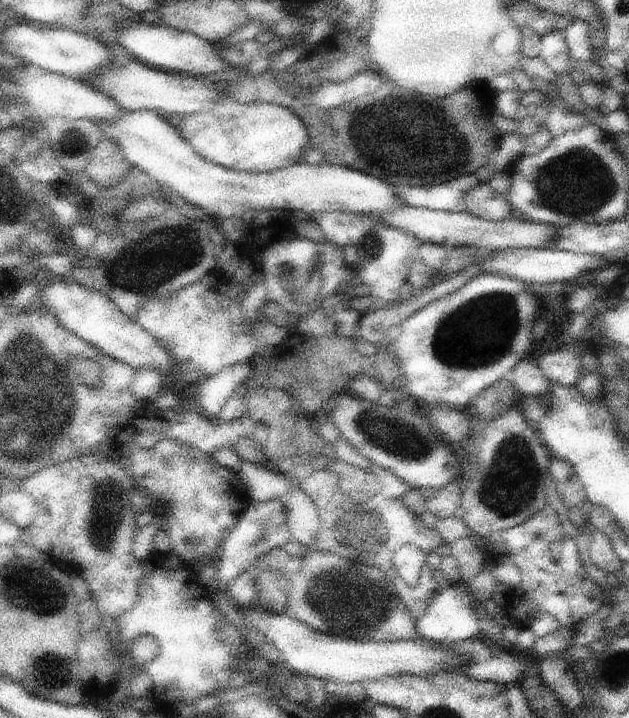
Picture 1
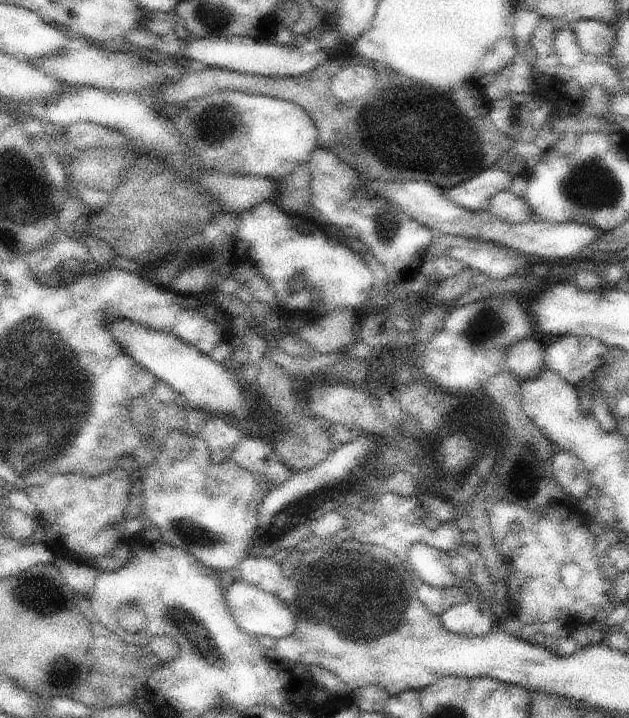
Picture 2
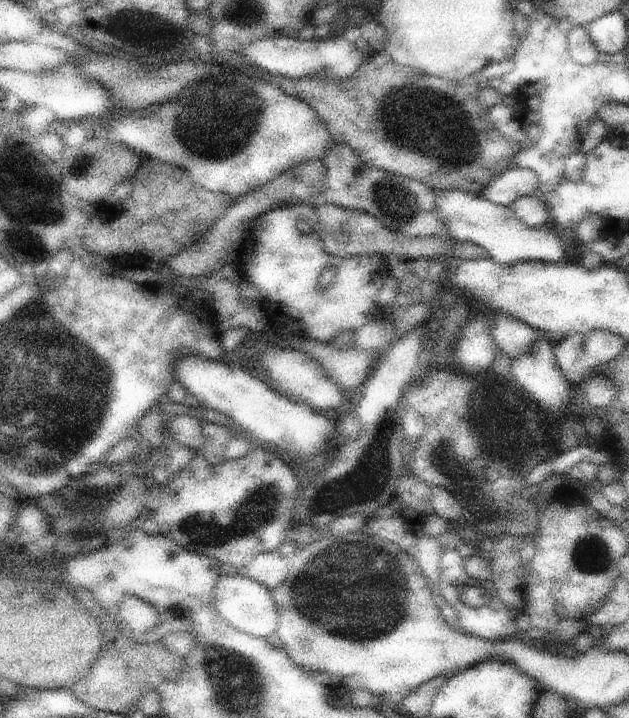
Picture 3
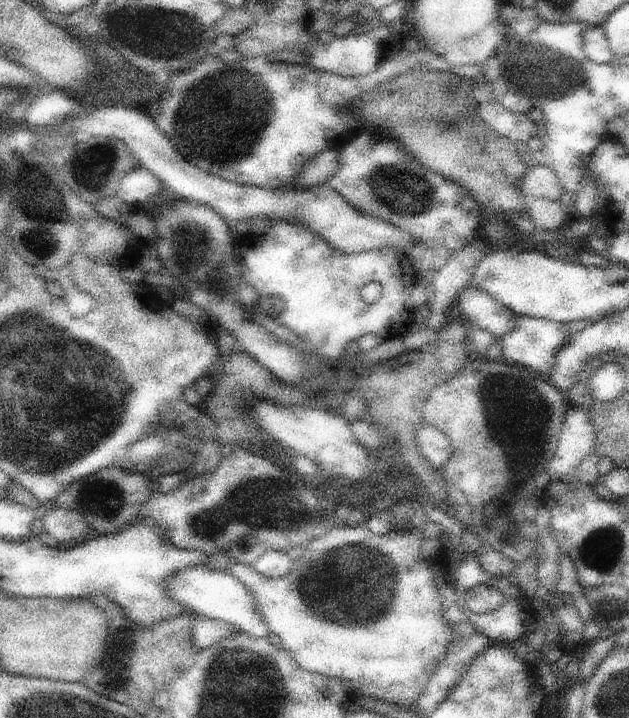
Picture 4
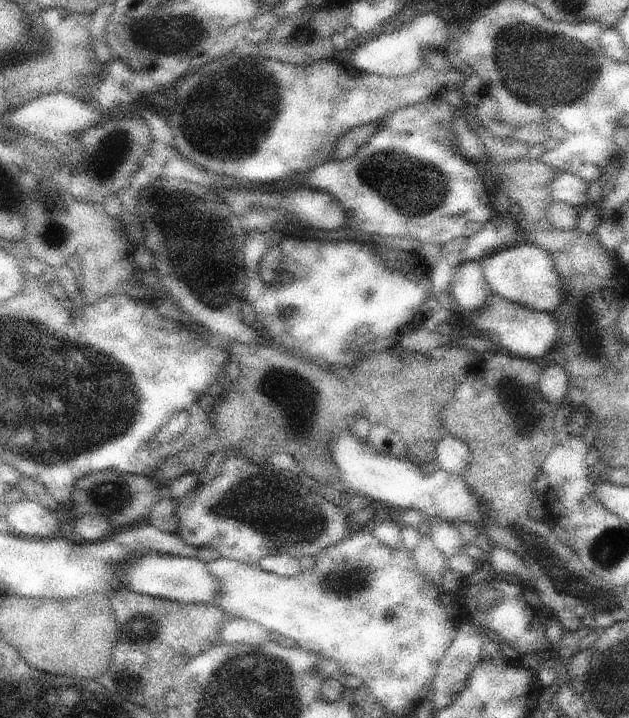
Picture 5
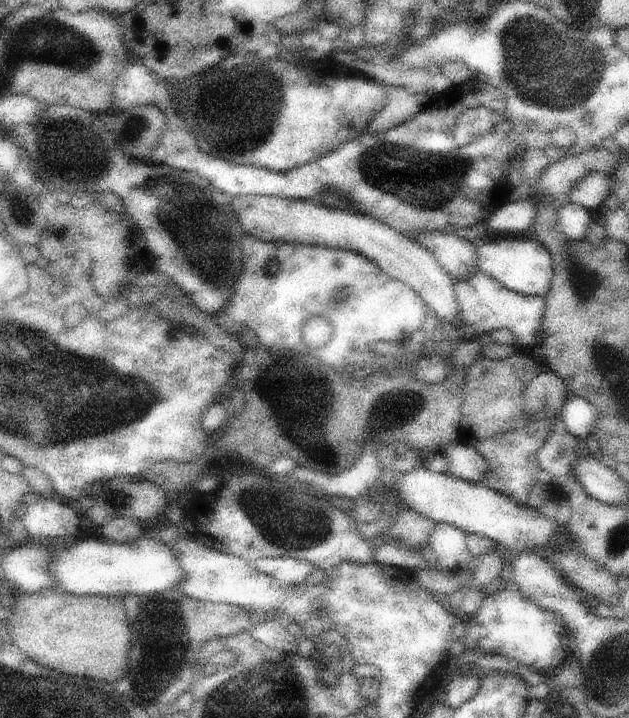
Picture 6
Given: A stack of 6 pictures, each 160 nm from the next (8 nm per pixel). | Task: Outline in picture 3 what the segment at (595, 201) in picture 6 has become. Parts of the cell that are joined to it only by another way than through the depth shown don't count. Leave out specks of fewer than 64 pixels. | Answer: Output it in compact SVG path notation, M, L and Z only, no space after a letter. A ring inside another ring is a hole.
M512 166L504 174L499 174L480 195L499 205L512 203L529 196L544 196L540 192L540 181L534 169Z

